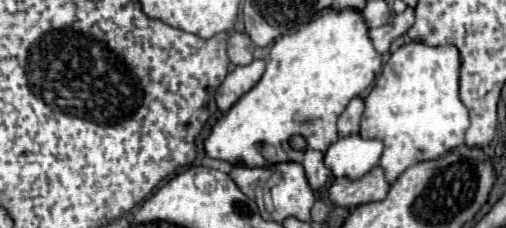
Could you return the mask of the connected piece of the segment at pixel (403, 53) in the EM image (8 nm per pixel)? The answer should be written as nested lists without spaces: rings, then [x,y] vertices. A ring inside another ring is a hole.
[[[415,41],[401,45],[383,65],[379,79],[365,97],[359,135],[383,141],[379,165],[389,183],[407,167],[437,159],[463,143],[469,111],[459,99],[459,69],[461,55],[457,47],[429,47]]]

